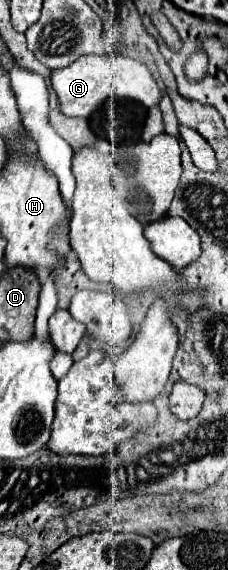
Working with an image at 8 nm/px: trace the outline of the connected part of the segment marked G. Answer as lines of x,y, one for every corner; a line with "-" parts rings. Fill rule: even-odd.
120,54
80,56
70,66
52,70
50,82
52,82
52,90
58,96
60,112
64,112
64,116
90,116
110,94
136,100
136,102
144,104
146,108
158,106
158,102
162,98
160,88
156,86
148,68
142,62
120,56

